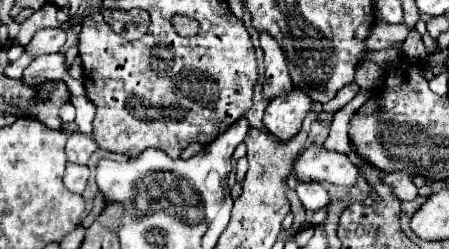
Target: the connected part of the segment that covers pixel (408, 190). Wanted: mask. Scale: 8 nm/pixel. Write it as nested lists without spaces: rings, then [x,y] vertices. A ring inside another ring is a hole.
[[[389,172],[383,174],[383,182],[393,190],[393,194],[405,202],[405,200],[415,200],[417,198],[417,188],[411,182],[411,176],[405,172]]]

